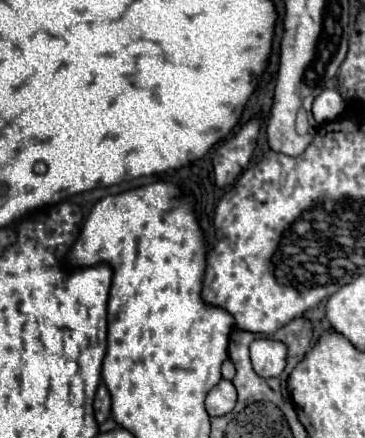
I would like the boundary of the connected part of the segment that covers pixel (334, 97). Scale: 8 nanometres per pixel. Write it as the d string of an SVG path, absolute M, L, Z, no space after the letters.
M324 89L314 99L312 113L314 113L314 119L318 123L332 121L332 119L336 119L336 117L340 117L344 113L344 99L340 97L340 93L336 89Z

